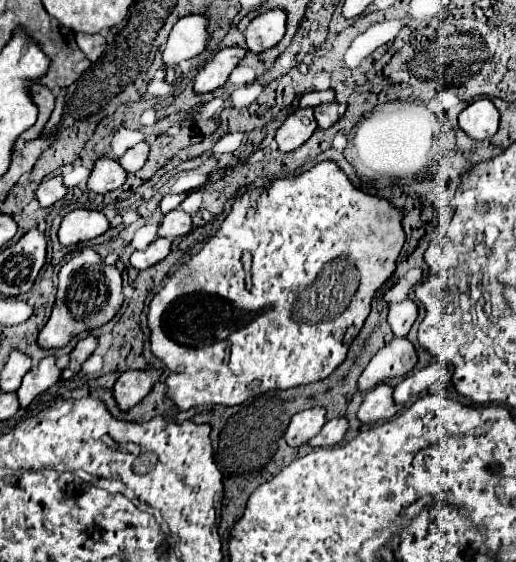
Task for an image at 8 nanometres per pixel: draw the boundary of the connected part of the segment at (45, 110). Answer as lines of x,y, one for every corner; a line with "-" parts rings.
40,83
34,85
34,101
36,101
40,113
38,113
36,125
30,127
26,133
22,133
22,139
24,139
24,141
34,139
34,137
40,137
42,129
46,127
46,123
48,123
52,111
54,111
54,93
52,93
46,85
40,85

